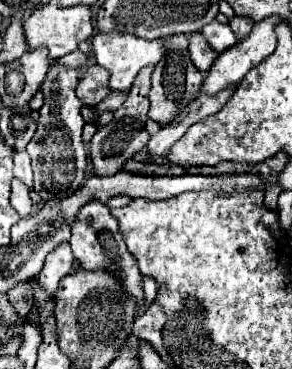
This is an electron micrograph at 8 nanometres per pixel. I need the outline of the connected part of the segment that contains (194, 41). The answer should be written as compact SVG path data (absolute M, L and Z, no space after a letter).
M199 32L191 34L189 52L191 52L191 62L195 64L195 68L199 72L207 72L209 66L213 64L213 60L217 58L217 52L209 48L209 44L203 40L203 36Z

